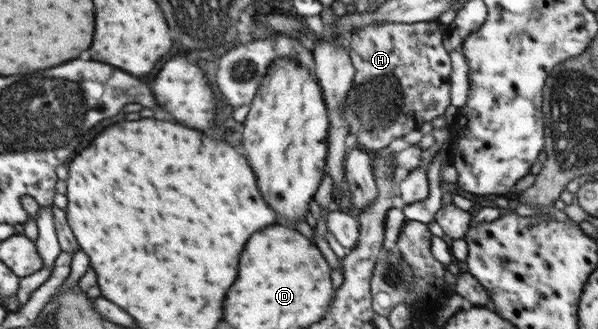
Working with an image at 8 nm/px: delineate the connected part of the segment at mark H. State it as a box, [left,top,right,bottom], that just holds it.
[344,20,449,155]

